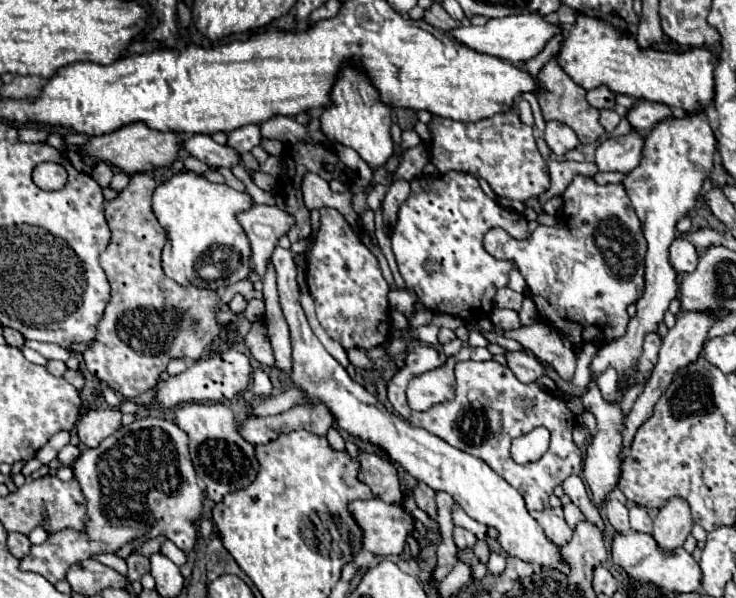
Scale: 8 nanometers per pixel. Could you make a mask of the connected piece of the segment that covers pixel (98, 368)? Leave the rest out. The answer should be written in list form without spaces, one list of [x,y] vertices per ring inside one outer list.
[[[136,173],[130,177],[130,185],[124,191],[120,191],[114,199],[104,201],[104,215],[110,227],[110,243],[100,255],[100,265],[112,291],[104,315],[96,327],[96,337],[92,345],[82,353],[86,369],[110,389],[122,393],[128,401],[134,401],[138,395],[154,389],[158,375],[166,369],[170,359],[180,357],[198,361],[214,337],[218,337],[222,331],[222,327],[216,323],[216,311],[220,309],[218,293],[196,291],[196,287],[180,287],[178,283],[172,283],[160,267],[160,253],[166,243],[166,231],[152,215],[154,189],[156,183],[152,177]]]

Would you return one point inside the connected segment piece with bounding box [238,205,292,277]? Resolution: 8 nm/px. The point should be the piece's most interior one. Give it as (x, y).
(264, 225)

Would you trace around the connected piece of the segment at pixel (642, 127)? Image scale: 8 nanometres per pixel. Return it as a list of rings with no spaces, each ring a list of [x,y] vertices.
[[[640,101],[638,107],[630,109],[628,113],[628,121],[634,129],[642,131],[642,133],[648,133],[656,123],[660,121],[666,121],[666,119],[674,119],[676,115],[666,107],[666,105],[660,105],[660,103],[648,103],[648,101]]]

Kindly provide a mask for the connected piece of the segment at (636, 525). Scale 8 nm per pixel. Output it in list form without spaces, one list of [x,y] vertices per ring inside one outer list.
[[[630,505],[630,525],[634,531],[640,533],[652,533],[652,519],[648,515],[648,511],[640,505]]]

